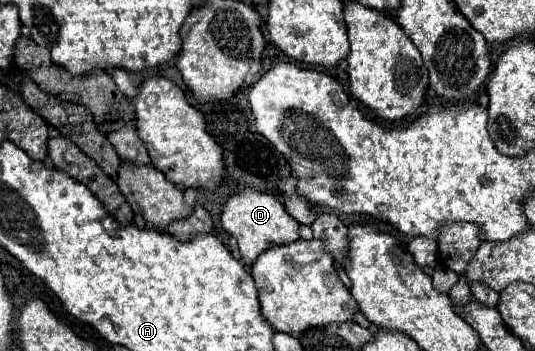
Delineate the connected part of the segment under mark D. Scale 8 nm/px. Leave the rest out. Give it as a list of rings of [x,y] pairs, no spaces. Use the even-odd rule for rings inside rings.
[[[245,187],[227,197],[221,209],[221,227],[237,239],[241,257],[247,265],[251,265],[257,259],[257,255],[269,249],[271,245],[299,239],[299,233],[297,233],[299,223],[285,211],[285,207],[273,195],[261,193],[253,187]]]

